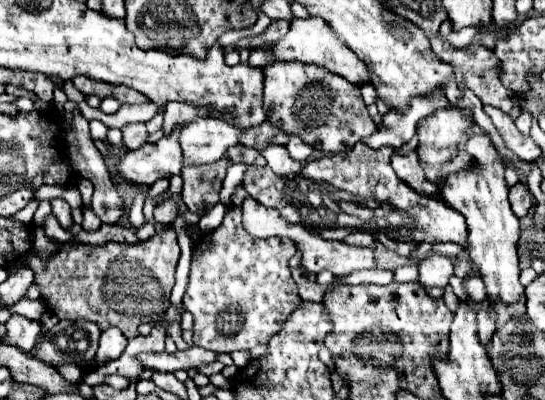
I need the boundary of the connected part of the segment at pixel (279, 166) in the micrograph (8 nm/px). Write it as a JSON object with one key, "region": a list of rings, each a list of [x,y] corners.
{"region":[[[270,144],[266,146],[262,152],[260,152],[268,166],[278,174],[278,176],[298,176],[298,172],[302,170],[302,162],[298,160],[292,160],[288,150],[284,146],[278,146],[278,144]]]}

